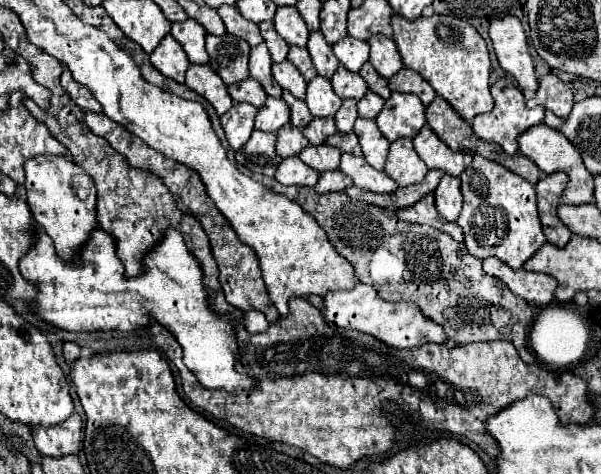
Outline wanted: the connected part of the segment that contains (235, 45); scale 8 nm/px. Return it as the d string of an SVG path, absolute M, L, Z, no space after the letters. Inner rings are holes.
M230 33L226 35L206 35L206 51L210 55L210 67L226 81L226 85L240 83L248 77L248 43L240 37L234 37Z

